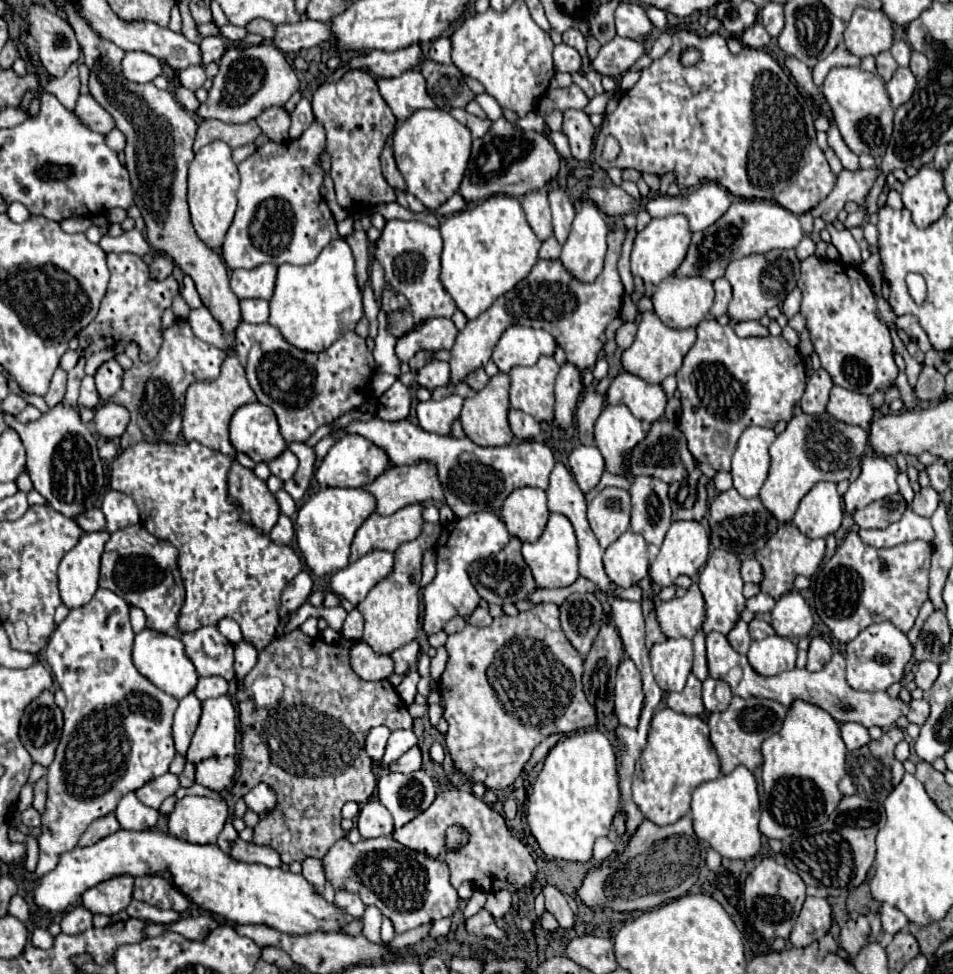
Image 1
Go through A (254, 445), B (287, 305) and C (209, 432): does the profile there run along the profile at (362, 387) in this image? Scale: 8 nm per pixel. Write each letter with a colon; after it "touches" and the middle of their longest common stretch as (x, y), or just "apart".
A: touches (276, 421)
B: touches (301, 348)
C: touches (245, 374)

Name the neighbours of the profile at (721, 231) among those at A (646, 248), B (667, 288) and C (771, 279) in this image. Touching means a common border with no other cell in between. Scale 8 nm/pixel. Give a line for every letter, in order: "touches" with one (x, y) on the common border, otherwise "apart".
A: touches (686, 253)
B: touches (695, 275)
C: touches (754, 253)

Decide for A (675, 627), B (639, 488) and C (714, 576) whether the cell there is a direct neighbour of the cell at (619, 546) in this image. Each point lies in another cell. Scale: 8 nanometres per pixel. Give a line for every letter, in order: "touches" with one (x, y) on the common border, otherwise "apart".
A: apart
B: touches (639, 534)
C: apart

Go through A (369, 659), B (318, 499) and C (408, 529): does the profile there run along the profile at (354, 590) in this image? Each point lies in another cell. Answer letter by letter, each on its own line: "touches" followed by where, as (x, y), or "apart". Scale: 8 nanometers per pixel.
A: apart
B: touches (340, 568)
C: touches (372, 550)

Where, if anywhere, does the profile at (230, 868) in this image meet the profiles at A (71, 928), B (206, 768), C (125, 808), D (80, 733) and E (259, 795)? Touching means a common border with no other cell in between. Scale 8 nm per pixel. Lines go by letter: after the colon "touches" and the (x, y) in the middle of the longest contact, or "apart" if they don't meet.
A: touches (69, 908)
B: apart
C: touches (135, 830)
D: touches (57, 861)
E: apart

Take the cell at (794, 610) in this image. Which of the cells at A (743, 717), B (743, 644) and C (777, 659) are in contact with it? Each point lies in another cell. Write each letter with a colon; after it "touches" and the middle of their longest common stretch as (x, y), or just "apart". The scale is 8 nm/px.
A: apart
B: apart
C: touches (785, 636)

